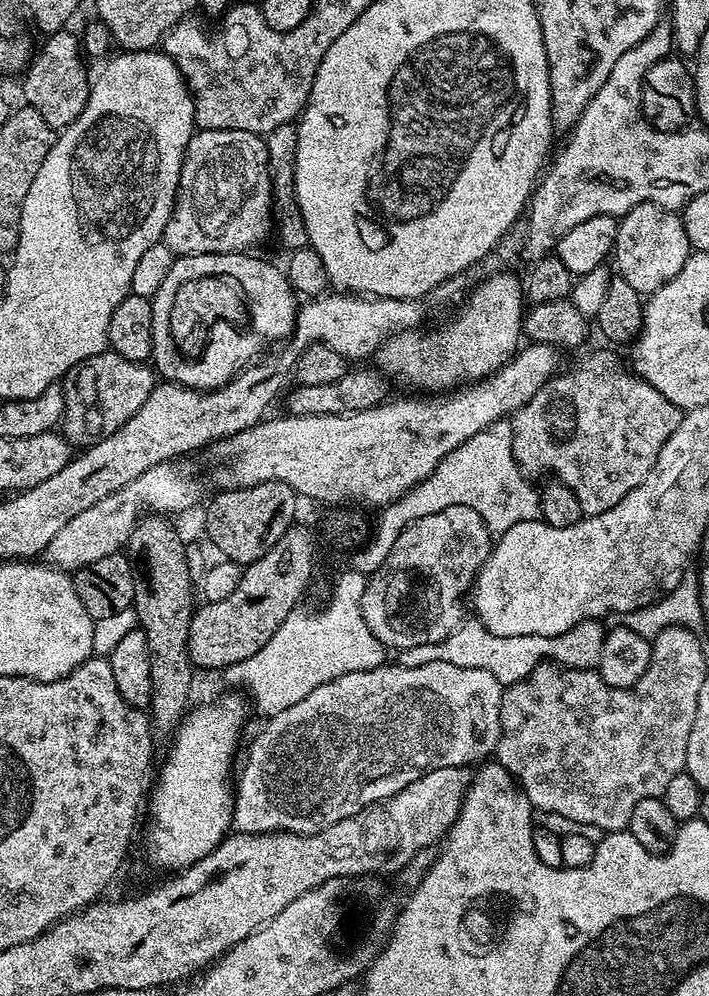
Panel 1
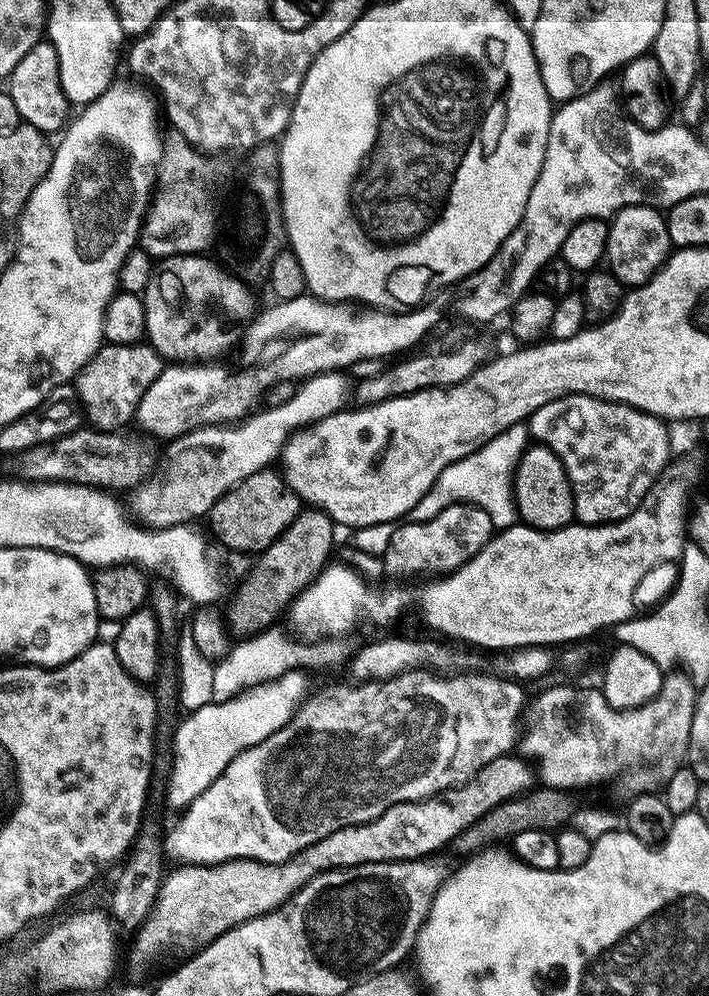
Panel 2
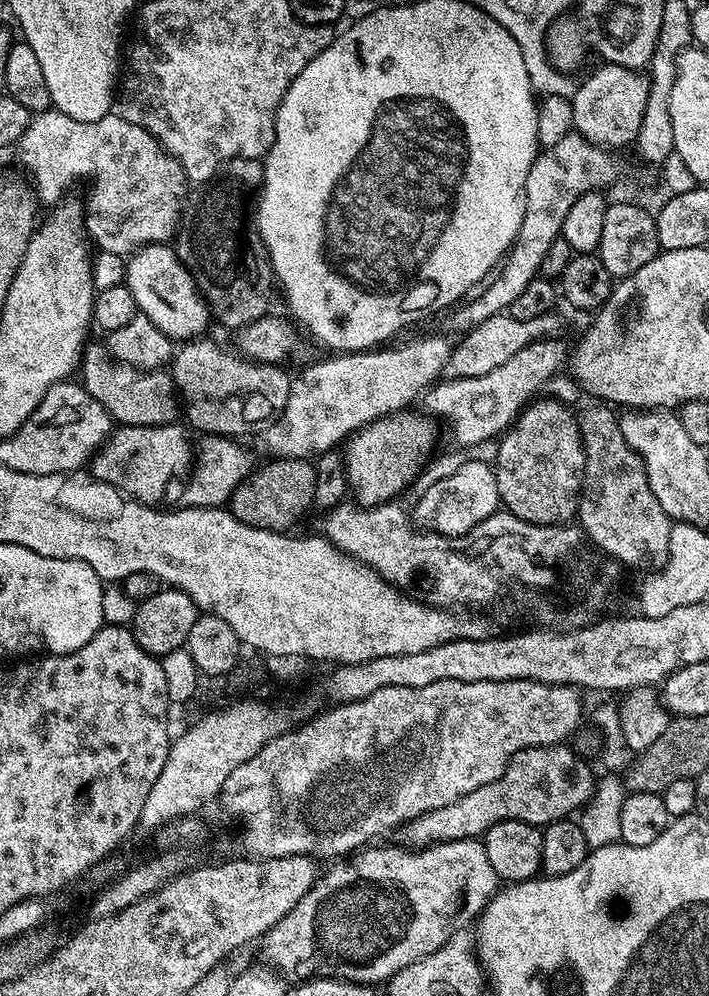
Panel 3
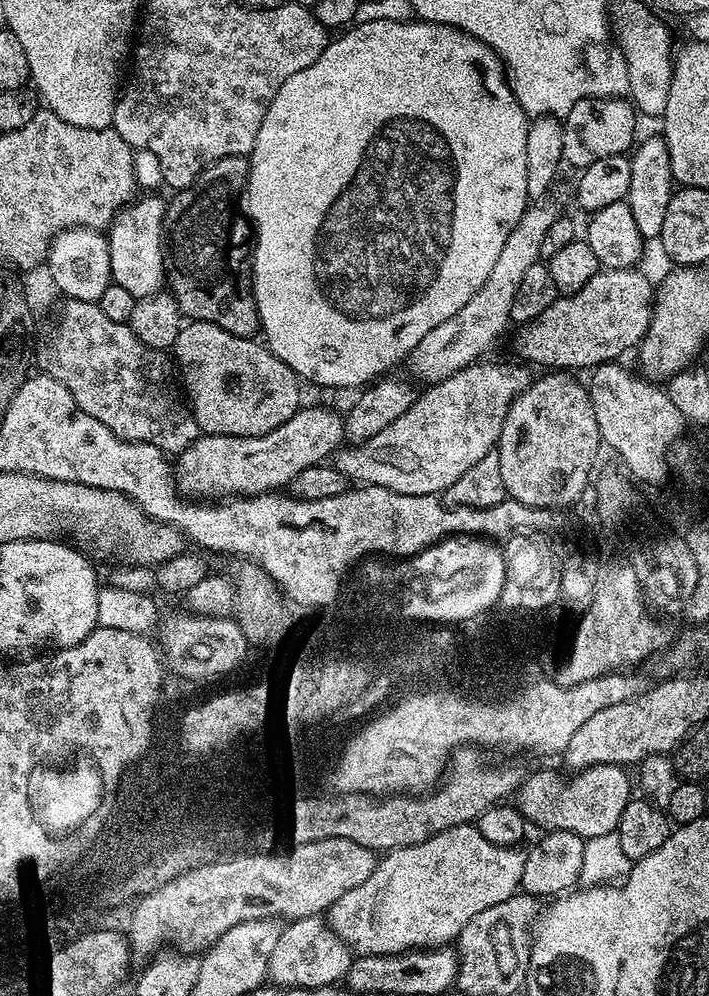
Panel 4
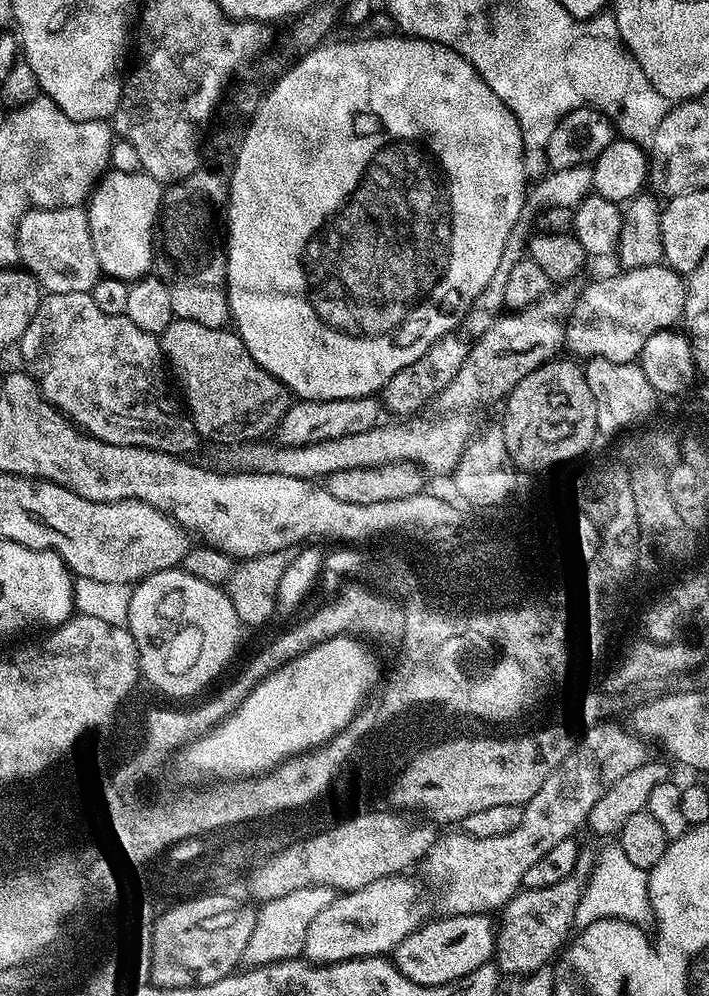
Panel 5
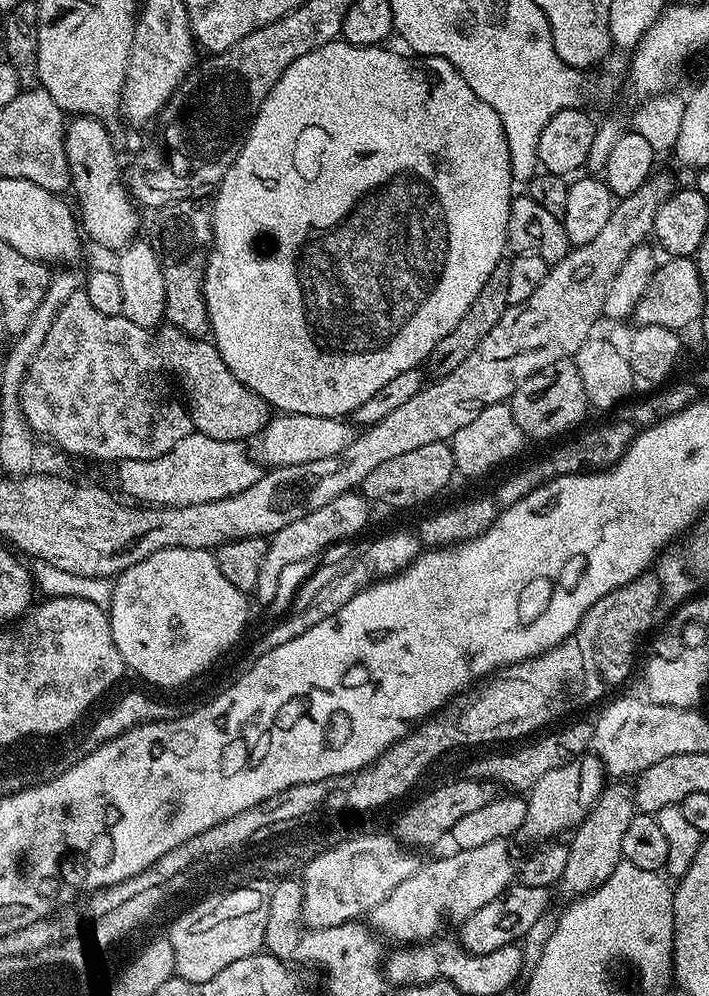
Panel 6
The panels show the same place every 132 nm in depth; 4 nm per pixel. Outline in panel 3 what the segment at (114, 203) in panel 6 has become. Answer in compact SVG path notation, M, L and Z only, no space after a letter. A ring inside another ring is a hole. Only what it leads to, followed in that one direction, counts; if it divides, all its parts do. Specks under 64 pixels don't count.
M167 243L145 244L132 253L126 264L126 283L134 294L139 315L154 321L174 342L187 342L207 333L208 303L188 267L176 256L175 247Z

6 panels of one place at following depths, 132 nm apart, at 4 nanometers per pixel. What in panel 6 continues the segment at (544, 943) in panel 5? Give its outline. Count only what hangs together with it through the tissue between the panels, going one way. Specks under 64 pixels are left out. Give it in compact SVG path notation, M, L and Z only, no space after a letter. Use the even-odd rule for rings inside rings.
M612 782L600 791L600 796L596 799L596 804L586 814L586 818L577 824L571 833L572 840L567 841L568 857L566 858L566 870L562 870L562 878L558 885L559 891L569 892L569 897L579 898L585 896L587 892L597 888L610 874L622 863L622 834L630 827L630 818L638 815L638 809L634 799L634 788L628 782Z

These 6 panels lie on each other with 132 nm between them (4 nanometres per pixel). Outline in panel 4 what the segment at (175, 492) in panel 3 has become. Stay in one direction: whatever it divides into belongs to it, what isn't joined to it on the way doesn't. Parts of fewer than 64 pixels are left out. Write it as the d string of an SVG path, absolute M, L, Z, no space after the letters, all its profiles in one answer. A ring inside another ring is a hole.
M301 407L299 412L274 430L270 434L261 436L209 436L202 434L189 446L179 453L180 468L178 464L178 488L181 493L192 498L208 498L213 492L216 498L247 498L271 493L280 490L283 486L291 485L292 479L302 470L321 463L325 458L331 457L341 447L344 439L344 416L341 413L327 412L324 408Z

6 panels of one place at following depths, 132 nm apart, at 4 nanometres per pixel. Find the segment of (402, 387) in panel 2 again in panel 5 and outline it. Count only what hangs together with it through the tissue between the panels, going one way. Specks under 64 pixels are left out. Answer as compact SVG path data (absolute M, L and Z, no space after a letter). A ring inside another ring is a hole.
M663 263L617 273L579 289L576 303L568 313L564 343L567 351L581 361L606 358L610 362L631 364L639 357L642 346L646 346L650 334L663 328L676 328L681 323L686 302L686 280L681 273Z

